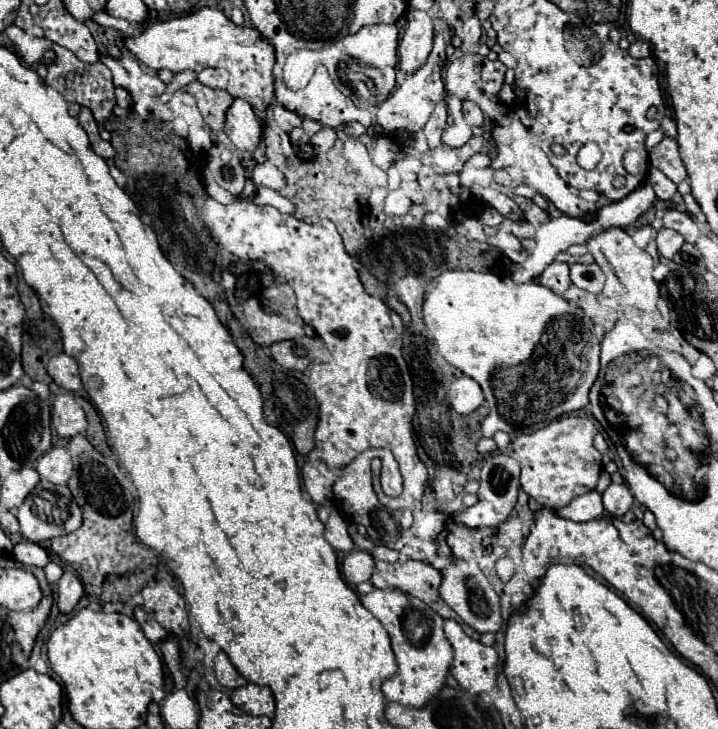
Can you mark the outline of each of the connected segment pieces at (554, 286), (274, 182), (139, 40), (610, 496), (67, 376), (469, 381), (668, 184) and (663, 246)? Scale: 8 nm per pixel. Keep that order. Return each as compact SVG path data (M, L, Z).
M565 262L549 264L549 268L545 268L545 272L541 272L539 282L543 286L551 288L557 294L563 294L567 290L567 286L571 284L571 280L569 280L569 264L565 264Z
M263 162L263 164L255 164L251 168L251 180L255 182L257 188L269 188L269 190L275 190L275 192L281 192L285 188L285 174L275 168L273 164L269 162Z
M197 8L185 16L159 20L151 24L143 34L125 40L127 50L153 70L167 68L171 72L181 72L185 68L197 72L199 68L223 68L229 72L227 92L233 98L243 98L251 106L263 110L269 106L275 86L273 86L273 48L271 44L255 30L235 26L221 10L217 8Z
M611 482L609 488L603 492L603 506L613 516L623 516L631 504L633 504L633 492L627 484L615 484Z
M59 352L49 360L47 372L65 390L79 390L81 388L79 364L73 356L69 356L65 352Z
M461 376L461 378L453 380L451 390L449 390L449 400L457 414L469 416L485 402L485 396L481 392L481 386L473 378Z
M655 168L649 170L647 182L653 186L655 196L657 196L659 200L669 200L669 198L677 192L677 184L673 184L663 172L659 172L659 170L655 170Z
M659 228L655 240L657 240L657 248L659 248L661 256L665 256L665 258L673 258L673 254L677 254L679 248L685 244L683 236L669 228Z

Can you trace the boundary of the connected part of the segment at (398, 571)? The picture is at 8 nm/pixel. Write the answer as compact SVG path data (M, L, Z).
M403 558L393 564L387 564L377 560L371 584L375 588L401 588L403 592L409 592L411 596L417 596L421 602L429 604L441 618L457 618L457 614L439 598L437 590L441 584L441 574L425 562Z

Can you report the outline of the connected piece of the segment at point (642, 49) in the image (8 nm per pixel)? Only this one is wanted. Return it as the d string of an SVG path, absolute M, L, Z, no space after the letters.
M635 40L629 48L629 54L633 58L645 58L645 56L651 56L651 46L645 42L645 40Z

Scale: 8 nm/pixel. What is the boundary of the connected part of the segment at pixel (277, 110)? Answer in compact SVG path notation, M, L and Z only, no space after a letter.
M279 104L273 108L273 118L283 130L293 130L293 128L301 126L301 118L295 112L289 112L287 108L283 108Z

